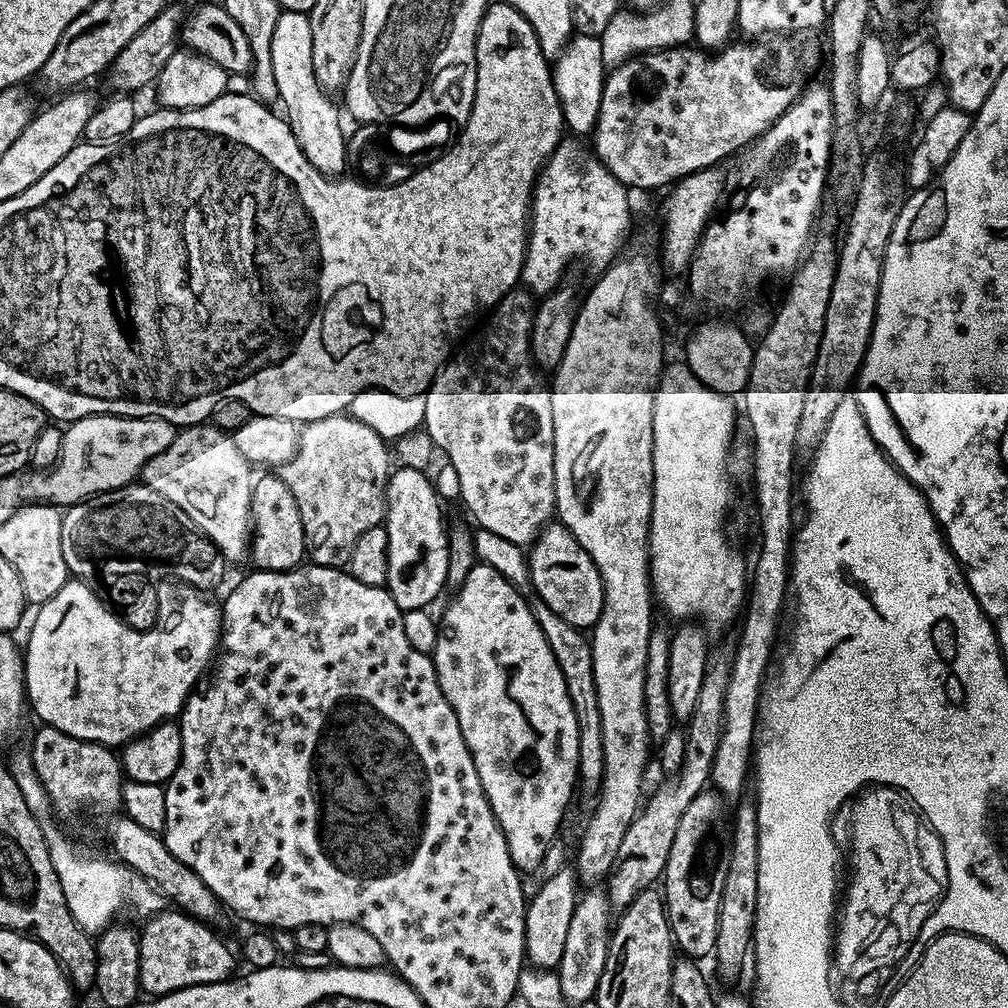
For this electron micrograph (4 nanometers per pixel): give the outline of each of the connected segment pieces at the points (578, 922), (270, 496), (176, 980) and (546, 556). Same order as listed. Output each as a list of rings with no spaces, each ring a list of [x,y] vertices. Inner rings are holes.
[[[592,886],[585,892],[588,893],[585,896],[583,893],[574,906],[574,918],[570,918],[570,930],[566,934],[566,946],[562,950],[562,962],[558,969],[564,999],[573,1006],[579,1006],[595,997],[598,982],[602,982],[610,929],[614,924],[614,909],[608,901],[607,891],[603,887]]]
[[[272,474],[272,476],[257,475],[252,485],[251,567],[261,572],[289,572],[291,568],[301,567],[305,556],[302,514],[298,514],[298,502],[294,502],[294,494],[290,494],[290,486],[286,486],[286,482],[282,482],[279,474]]]
[[[165,910],[147,917],[148,924],[139,933],[140,937],[140,987],[149,997],[165,996],[167,992],[177,992],[199,984],[217,984],[233,975],[237,957],[211,932],[203,920],[196,920],[187,912]]]
[[[549,523],[540,529],[540,535],[532,541],[527,558],[532,592],[538,599],[546,602],[546,606],[550,606],[550,610],[554,610],[558,618],[566,618],[570,626],[591,630],[602,614],[604,587],[598,574],[598,566],[594,566],[590,554],[582,550],[578,538],[570,534],[566,525]]]

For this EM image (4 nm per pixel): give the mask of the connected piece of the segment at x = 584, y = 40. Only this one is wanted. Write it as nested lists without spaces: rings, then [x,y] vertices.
[[[582,32],[573,35],[552,66],[552,81],[563,108],[565,127],[573,135],[591,135],[597,122],[598,110],[601,109],[601,96],[604,89],[604,77],[608,69],[602,58],[602,46],[597,35]]]

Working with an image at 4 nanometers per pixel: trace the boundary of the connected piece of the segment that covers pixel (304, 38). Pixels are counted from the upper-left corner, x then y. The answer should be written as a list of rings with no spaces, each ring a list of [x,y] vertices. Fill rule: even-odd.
[[[281,11],[277,24],[274,26],[274,39],[270,42],[270,66],[274,66],[274,82],[278,85],[279,103],[284,103],[282,109],[290,130],[310,166],[314,166],[323,176],[339,177],[344,163],[350,160],[346,132],[340,125],[341,109],[332,105],[333,97],[318,86],[318,78],[314,78],[314,46],[310,42],[310,22],[306,12]]]

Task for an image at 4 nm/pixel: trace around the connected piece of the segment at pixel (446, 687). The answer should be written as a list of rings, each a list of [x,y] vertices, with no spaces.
[[[477,562],[470,574],[466,574],[466,582],[462,582],[462,586],[455,589],[453,596],[456,597],[449,602],[444,617],[441,615],[438,620],[440,633],[436,650],[431,653],[432,663],[436,666],[442,694],[446,694],[446,702],[450,702],[458,718],[462,738],[474,758],[474,770],[478,770],[478,778],[482,782],[482,790],[486,794],[490,810],[508,843],[512,865],[521,873],[527,874],[543,865],[546,850],[557,839],[556,831],[564,820],[564,811],[567,810],[568,803],[574,800],[574,793],[578,788],[578,718],[574,718],[574,706],[570,706],[570,694],[566,690],[562,670],[558,670],[558,662],[534,618],[532,605],[526,599],[525,593],[518,591],[506,578],[502,578],[502,574],[494,570],[494,566]]]

